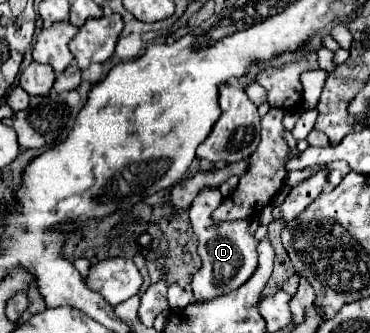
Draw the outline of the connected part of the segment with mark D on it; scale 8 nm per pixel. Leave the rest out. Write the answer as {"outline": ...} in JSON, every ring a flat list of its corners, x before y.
{"outline":[[204,190,190,208,190,222,194,228,194,234,198,238,198,254,202,258,202,268,192,278,192,290,194,298,198,302,212,300,220,294,226,294,228,290,236,290,254,274,258,266,258,252,254,242,254,226,258,226,258,220,230,220,230,222,214,222,212,212,220,206,222,194,218,190]]}

